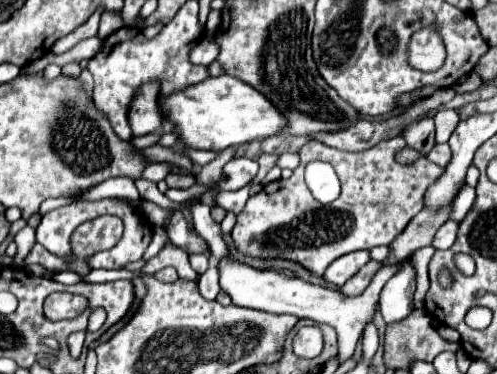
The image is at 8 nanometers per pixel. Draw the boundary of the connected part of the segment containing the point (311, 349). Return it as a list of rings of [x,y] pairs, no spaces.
[[[305,326],[299,328],[299,332],[293,338],[293,352],[299,358],[311,358],[319,356],[323,348],[323,336],[317,326]]]

